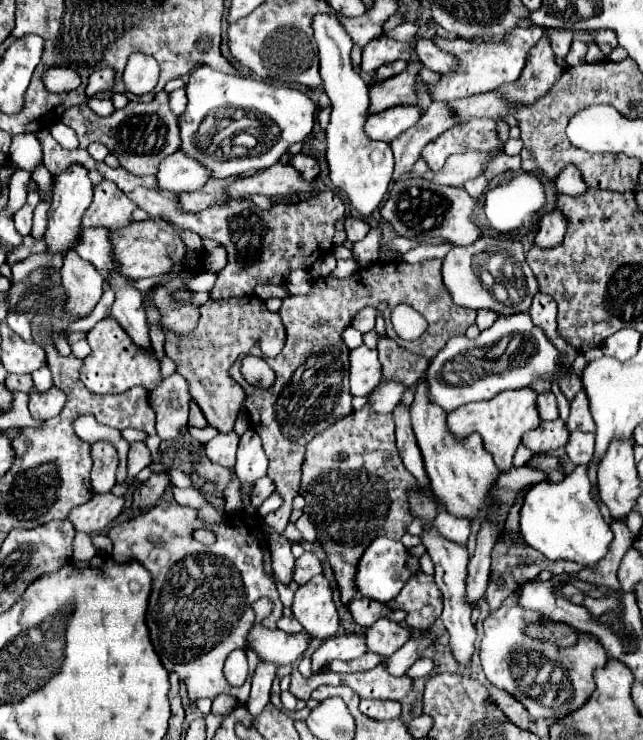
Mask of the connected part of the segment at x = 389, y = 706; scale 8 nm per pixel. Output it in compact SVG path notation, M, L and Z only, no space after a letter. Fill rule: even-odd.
M360 700L360 712L374 720L390 720L400 716L402 704L394 700Z

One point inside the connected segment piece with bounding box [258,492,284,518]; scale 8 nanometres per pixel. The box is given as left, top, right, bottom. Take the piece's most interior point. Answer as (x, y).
(274, 502)

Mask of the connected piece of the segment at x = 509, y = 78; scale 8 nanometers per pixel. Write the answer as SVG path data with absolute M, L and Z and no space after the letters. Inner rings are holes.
M536 24L528 26L528 28L520 28L516 26L514 30L506 32L502 36L502 40L464 40L464 38L442 38L438 34L432 36L432 40L446 52L452 52L458 56L460 60L460 68L456 72L452 72L450 76L442 76L440 84L432 90L428 90L428 94L432 96L432 100L456 100L456 98L468 98L474 94L482 94L482 92L490 92L496 90L502 84L510 84L516 82L520 78L520 72L524 70L524 64L528 60L528 52L538 44L538 40L544 36L544 30Z

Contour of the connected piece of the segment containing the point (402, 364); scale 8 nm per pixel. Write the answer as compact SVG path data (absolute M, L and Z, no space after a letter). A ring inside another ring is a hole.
M380 338L378 356L382 364L382 382L398 382L404 386L414 386L426 368L426 358L416 356L400 348L390 338Z

